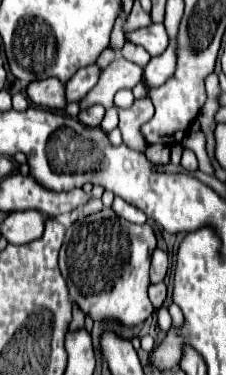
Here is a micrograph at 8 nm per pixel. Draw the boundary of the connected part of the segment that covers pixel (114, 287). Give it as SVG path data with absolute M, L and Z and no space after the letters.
M107 207L75 221L67 229L59 253L59 269L67 281L71 301L93 321L111 319L125 327L143 323L155 313L147 297L149 263L155 245L151 225L133 225Z

